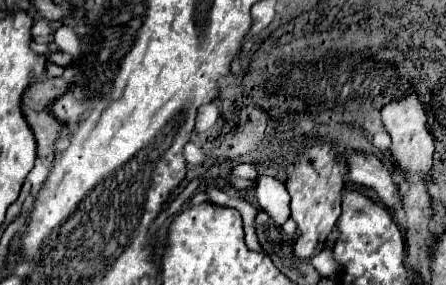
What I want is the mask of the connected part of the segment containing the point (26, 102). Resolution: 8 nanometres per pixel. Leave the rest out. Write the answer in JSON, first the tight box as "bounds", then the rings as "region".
{"bounds":[21,78,69,158],"region":[[[39,78],[35,80],[23,94],[21,100],[21,112],[33,130],[33,136],[37,140],[37,152],[41,158],[53,152],[47,142],[55,142],[61,134],[61,124],[55,120],[47,108],[53,96],[61,96],[69,88],[69,82],[63,78]]]}

